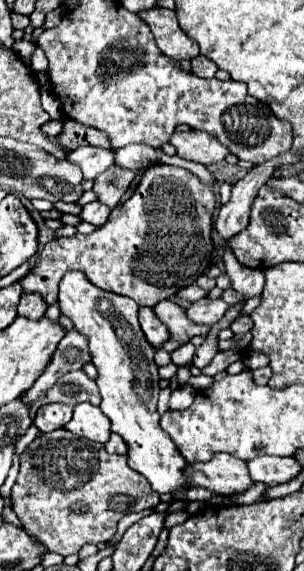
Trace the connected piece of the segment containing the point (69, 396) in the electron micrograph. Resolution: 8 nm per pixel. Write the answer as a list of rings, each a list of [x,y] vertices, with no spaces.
[[[80,369],[80,371],[70,371],[62,375],[44,395],[44,399],[34,403],[34,411],[38,411],[40,405],[44,403],[66,403],[66,405],[78,405],[82,401],[88,401],[92,405],[100,403],[100,393],[98,385]]]

